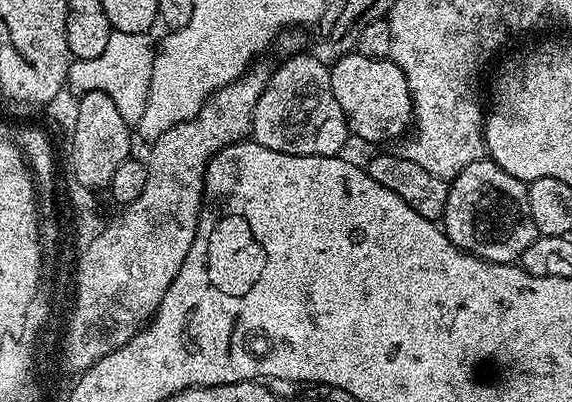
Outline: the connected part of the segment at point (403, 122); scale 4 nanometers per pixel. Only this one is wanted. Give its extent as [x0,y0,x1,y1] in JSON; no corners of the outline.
[330,53,414,143]

